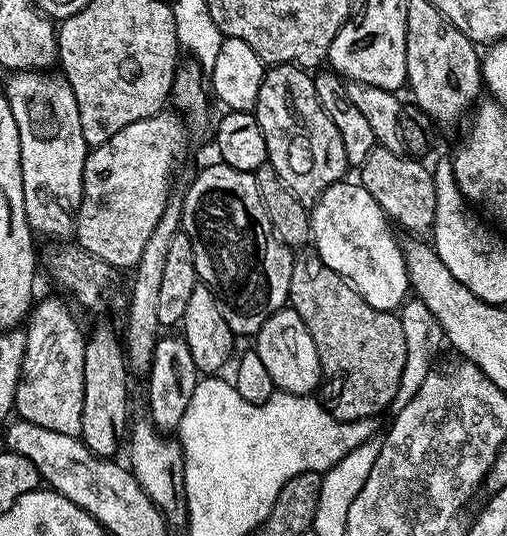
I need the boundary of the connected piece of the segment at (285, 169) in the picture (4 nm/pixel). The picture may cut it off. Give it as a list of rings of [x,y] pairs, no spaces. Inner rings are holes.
[[[296,63],[270,66],[261,77],[255,114],[267,141],[267,161],[302,203],[312,204],[333,183],[340,183],[346,178],[345,167],[348,168],[350,162],[343,149],[343,137],[339,137],[339,129],[335,129],[331,117],[323,109],[323,105],[319,105],[319,97],[315,97],[313,75],[306,68],[299,67]]]

